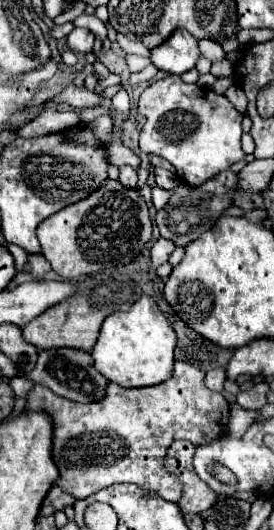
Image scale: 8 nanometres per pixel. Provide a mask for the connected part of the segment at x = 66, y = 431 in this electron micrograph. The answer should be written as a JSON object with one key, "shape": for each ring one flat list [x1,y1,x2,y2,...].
{"shape":[[183,361,175,363,173,377,161,385,123,389,115,383,109,383,105,399,89,405,73,403,69,399,53,395,53,391,49,391,43,385,35,385,27,397,27,407,35,411,47,411,53,417,55,423,53,457,55,465,61,471,57,485,75,499,85,499,95,491,109,487,113,483,135,483,135,485,145,485,163,499,177,503,181,497,181,481,171,471,165,469,167,449,175,439,187,439,195,447,201,447,203,443,213,443,227,435,227,423,229,423,227,399,221,393,209,391,205,387,205,373]]}

